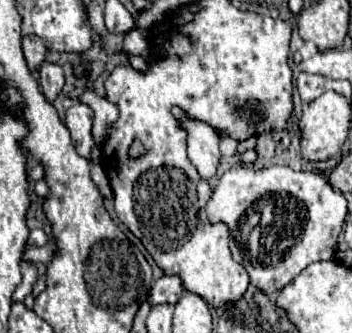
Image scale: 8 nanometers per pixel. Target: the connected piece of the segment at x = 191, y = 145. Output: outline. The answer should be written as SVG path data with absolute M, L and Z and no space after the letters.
M172 109L172 115L176 121L180 121L180 127L186 131L188 141L188 157L202 175L202 179L208 179L216 173L220 151L218 151L218 133L204 125L204 121L192 121L184 109Z

